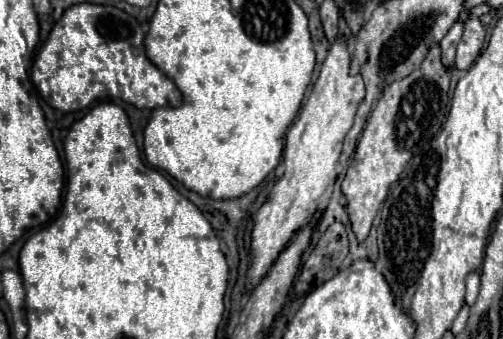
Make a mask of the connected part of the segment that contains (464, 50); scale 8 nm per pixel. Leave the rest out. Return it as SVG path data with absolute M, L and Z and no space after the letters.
M472 17L466 21L466 29L464 29L464 37L458 43L458 51L456 51L456 67L458 69L468 69L480 55L482 47L486 41L486 29L480 23L478 17Z

